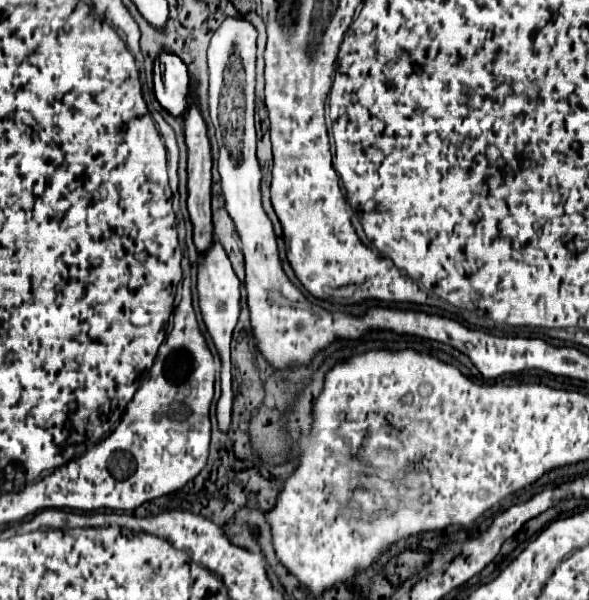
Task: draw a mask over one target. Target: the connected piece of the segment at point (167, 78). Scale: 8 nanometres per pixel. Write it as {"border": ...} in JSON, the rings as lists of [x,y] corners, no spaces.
{"border":[[[159,52],[153,62],[153,86],[159,104],[181,118],[189,106],[189,74],[183,60],[173,52]]]}

